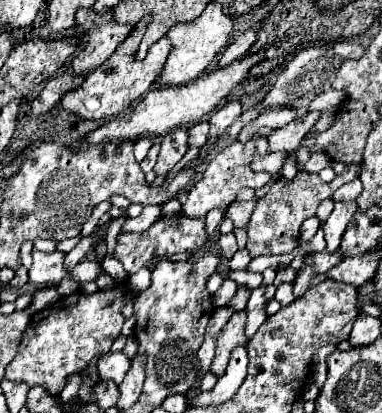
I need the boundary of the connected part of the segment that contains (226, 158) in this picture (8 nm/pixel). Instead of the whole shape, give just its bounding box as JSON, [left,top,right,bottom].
[182,128,272,218]

